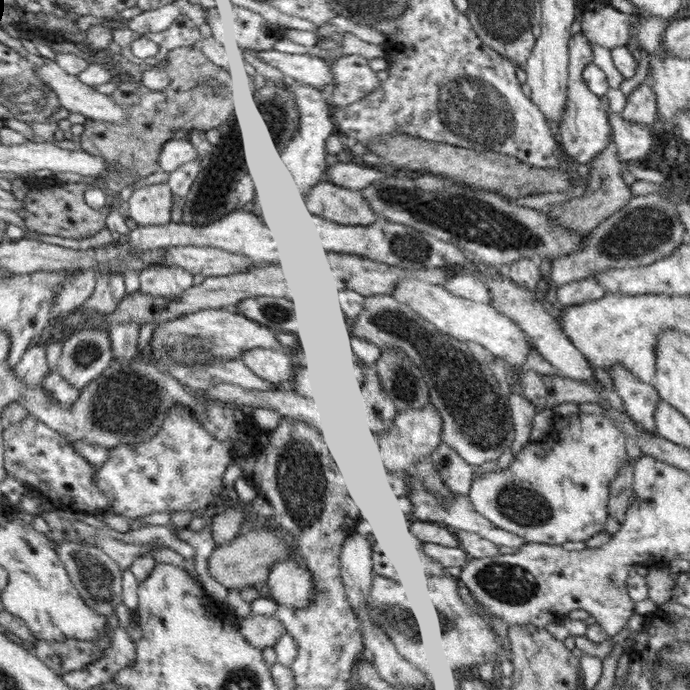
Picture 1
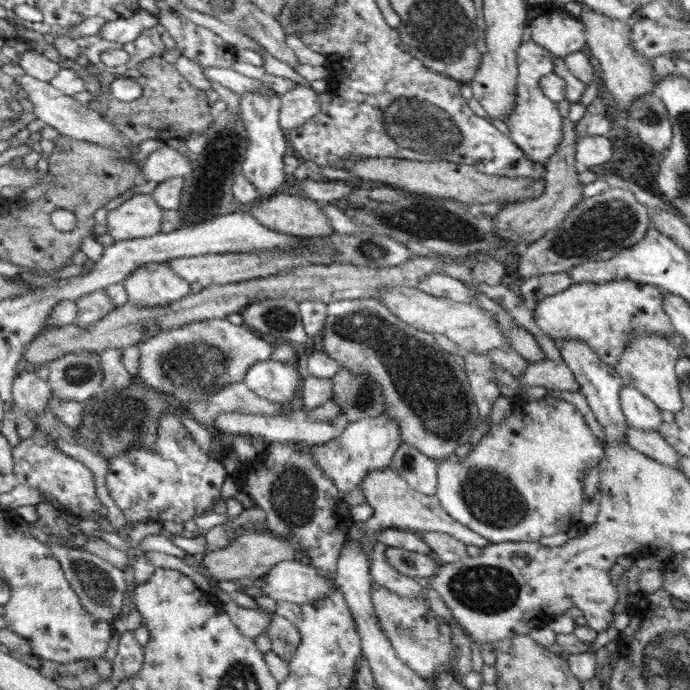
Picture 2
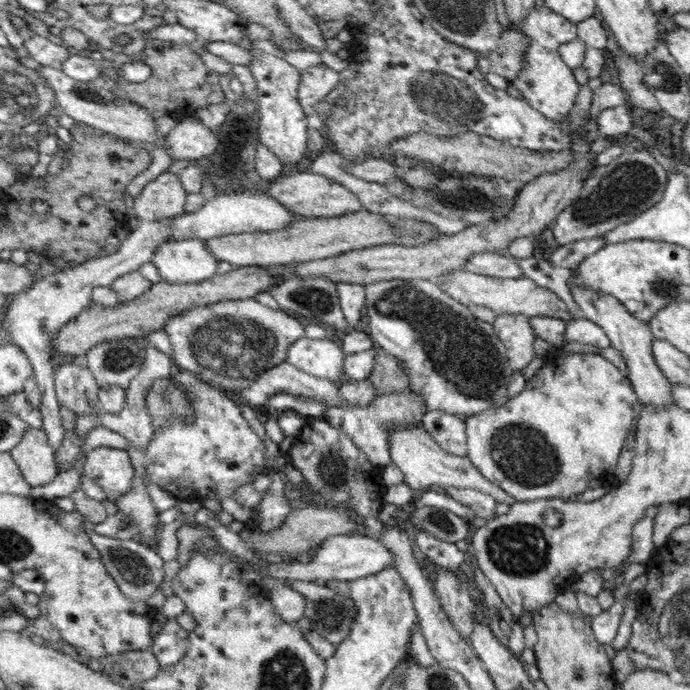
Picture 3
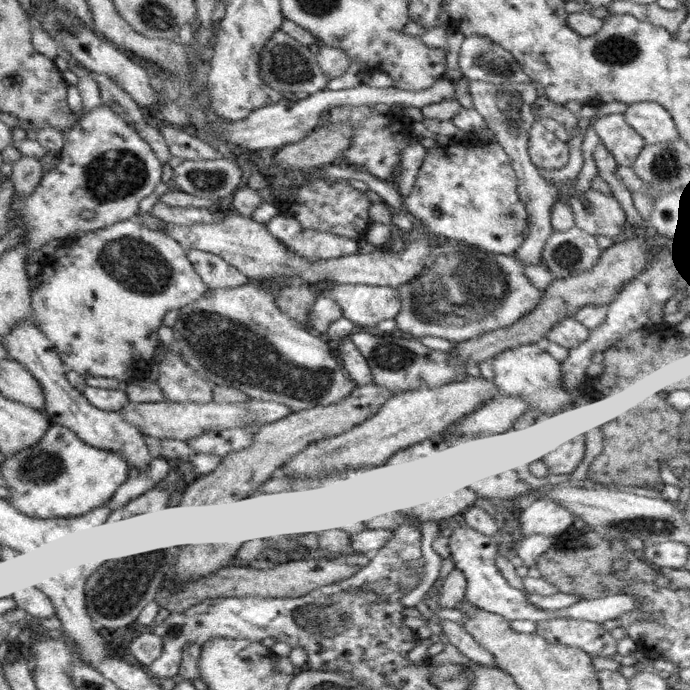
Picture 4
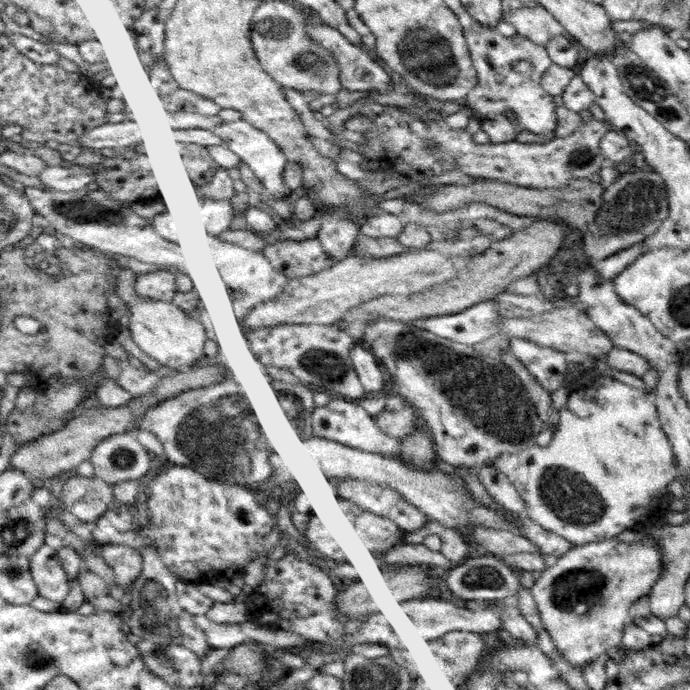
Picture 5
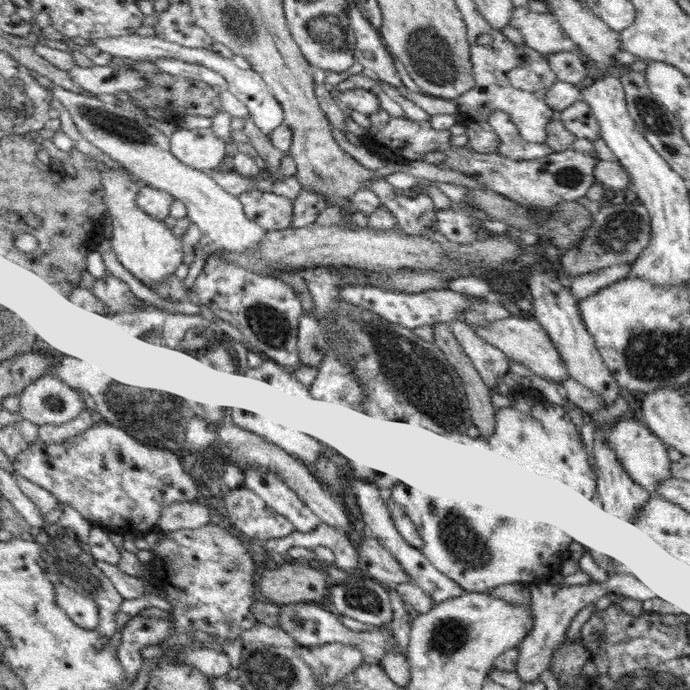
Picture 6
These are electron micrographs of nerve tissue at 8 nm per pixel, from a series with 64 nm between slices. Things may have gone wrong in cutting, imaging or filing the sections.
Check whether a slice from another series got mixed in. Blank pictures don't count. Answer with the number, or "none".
none

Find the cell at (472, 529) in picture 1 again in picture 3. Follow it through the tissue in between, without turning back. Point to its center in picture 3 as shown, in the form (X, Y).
(424, 464)

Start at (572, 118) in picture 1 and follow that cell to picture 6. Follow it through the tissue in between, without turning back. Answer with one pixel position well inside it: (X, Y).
(494, 93)

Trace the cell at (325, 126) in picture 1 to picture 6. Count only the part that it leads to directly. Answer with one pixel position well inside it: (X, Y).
(268, 115)

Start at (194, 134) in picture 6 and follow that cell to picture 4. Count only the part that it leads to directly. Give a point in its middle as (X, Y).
(553, 519)

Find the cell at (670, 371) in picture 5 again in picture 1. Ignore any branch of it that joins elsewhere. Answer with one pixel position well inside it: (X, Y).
(640, 400)

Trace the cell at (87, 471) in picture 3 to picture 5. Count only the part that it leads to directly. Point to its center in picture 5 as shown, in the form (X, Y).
(126, 561)

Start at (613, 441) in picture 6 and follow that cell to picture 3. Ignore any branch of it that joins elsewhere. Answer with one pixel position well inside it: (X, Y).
(680, 369)

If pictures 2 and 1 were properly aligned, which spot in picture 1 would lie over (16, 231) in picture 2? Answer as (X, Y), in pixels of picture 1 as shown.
(54, 205)

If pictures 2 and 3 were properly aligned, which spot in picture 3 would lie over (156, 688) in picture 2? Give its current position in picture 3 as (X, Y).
(196, 675)

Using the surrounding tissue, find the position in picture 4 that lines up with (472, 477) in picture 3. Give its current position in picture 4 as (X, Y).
(181, 232)

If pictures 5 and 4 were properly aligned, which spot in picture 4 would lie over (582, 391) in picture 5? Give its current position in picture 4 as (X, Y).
(136, 367)

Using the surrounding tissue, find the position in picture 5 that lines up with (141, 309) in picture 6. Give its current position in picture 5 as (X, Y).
(178, 390)

